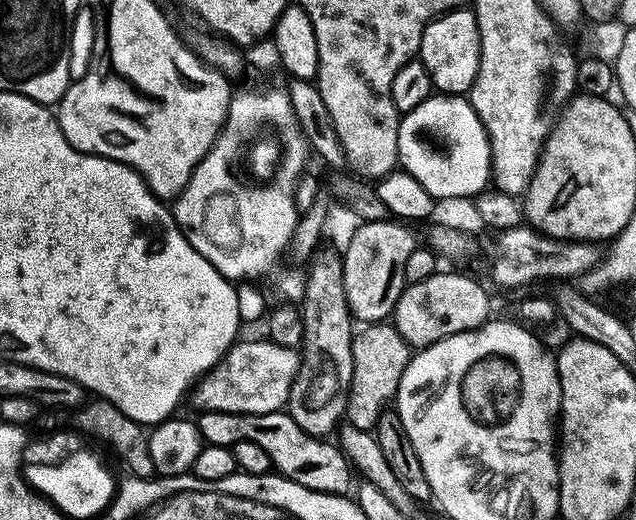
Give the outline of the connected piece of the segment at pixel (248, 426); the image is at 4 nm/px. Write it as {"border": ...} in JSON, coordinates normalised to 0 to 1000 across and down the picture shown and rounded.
{"border":[[[450,788],[431,790],[429,794],[398,794],[396,798],[392,794],[374,798],[373,794],[347,794],[346,790],[321,790],[311,800],[310,812],[321,854],[333,852],[363,862],[368,852],[381,844],[399,848],[403,856],[410,856],[410,863],[417,863],[417,871],[423,871],[428,900],[437,912],[447,913],[450,921],[467,925],[467,933],[480,933],[480,940],[492,940],[519,952],[550,954],[553,950],[552,906],[555,908],[555,898],[546,877],[525,850],[509,848],[500,837],[480,833],[480,825],[473,825],[473,817],[467,817],[467,810],[461,810],[461,802],[451,796]]]}

